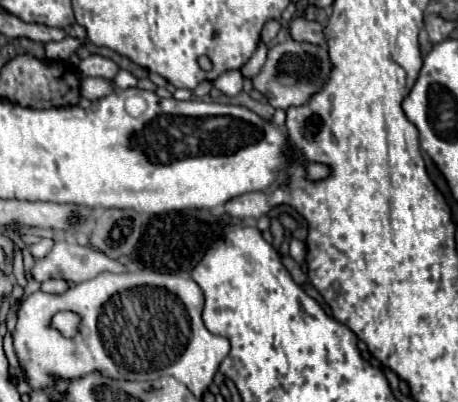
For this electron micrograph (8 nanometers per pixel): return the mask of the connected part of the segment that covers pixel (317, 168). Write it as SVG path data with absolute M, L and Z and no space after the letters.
M303 163L303 167L305 167L307 179L311 179L311 181L319 181L319 179L325 179L331 175L331 169L321 163Z

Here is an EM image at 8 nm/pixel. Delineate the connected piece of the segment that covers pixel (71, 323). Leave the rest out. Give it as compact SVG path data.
M61 311L53 317L53 323L51 323L55 329L59 329L65 337L73 337L77 333L77 325L79 325L79 317L75 313L69 313L69 311Z

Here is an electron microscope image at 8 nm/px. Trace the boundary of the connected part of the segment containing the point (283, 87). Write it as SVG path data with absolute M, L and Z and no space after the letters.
M287 39L283 43L269 47L265 65L251 81L253 81L253 87L261 91L275 109L287 111L289 107L307 103L311 95L317 95L319 91L323 91L329 79L329 73L331 73L331 61L329 61L325 45L313 45L305 41Z

